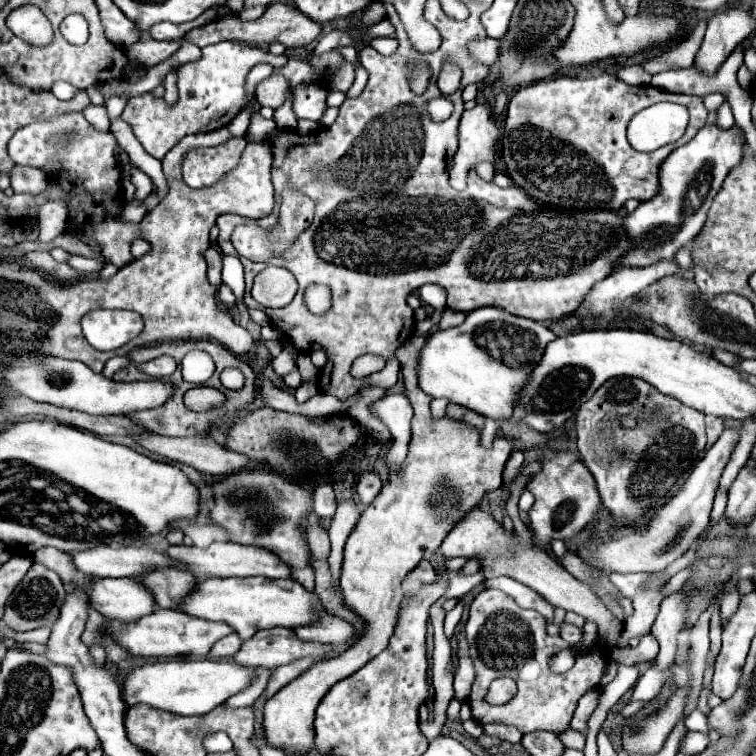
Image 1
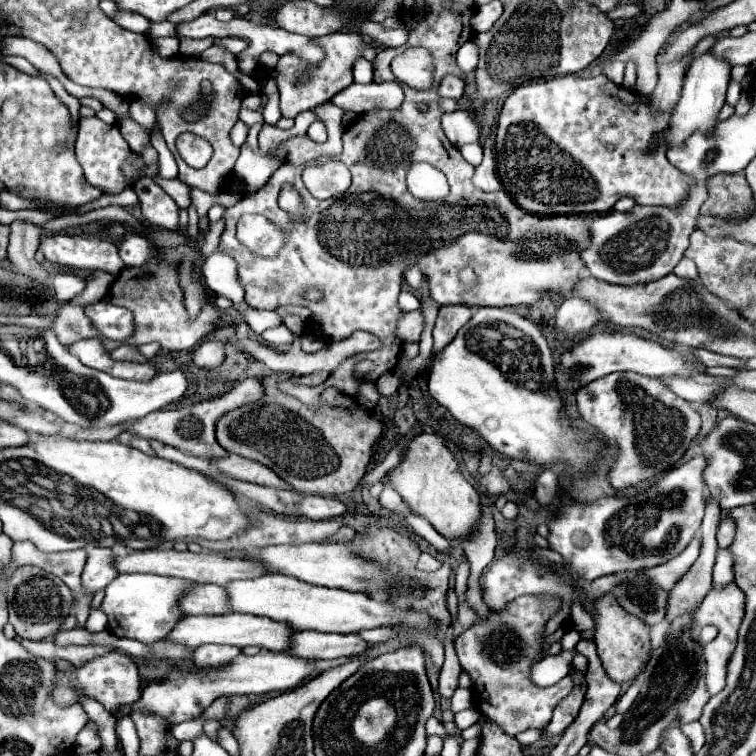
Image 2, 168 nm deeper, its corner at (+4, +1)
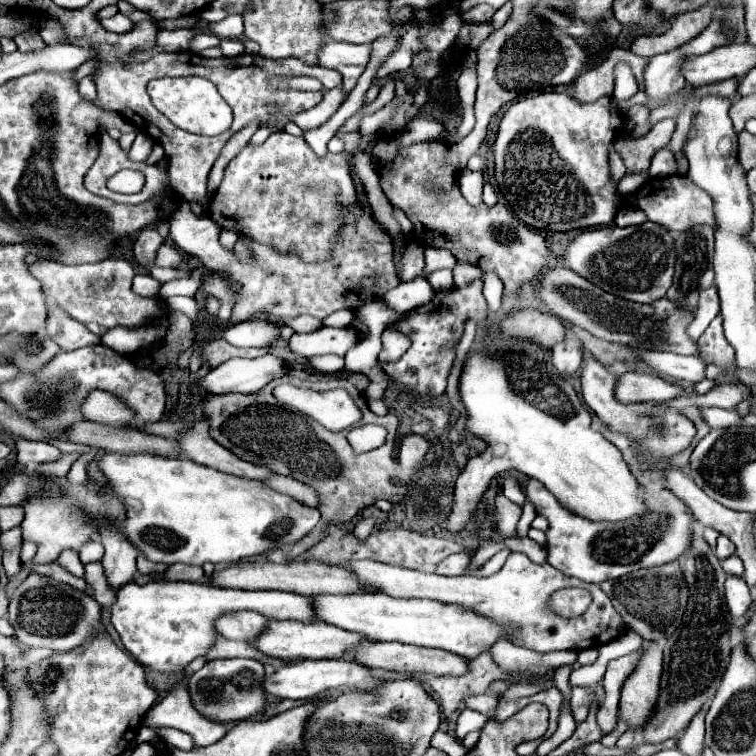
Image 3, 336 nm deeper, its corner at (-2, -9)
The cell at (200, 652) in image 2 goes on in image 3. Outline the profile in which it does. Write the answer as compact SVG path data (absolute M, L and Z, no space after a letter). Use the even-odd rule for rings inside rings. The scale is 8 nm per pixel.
M217 659L191 675L189 695L193 707L213 723L239 723L257 715L267 701L263 691L265 667L255 659Z

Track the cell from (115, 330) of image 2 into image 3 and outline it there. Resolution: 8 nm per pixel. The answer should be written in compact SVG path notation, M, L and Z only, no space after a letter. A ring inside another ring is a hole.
M37 259L29 265L29 273L41 281L47 297L55 299L55 303L75 321L79 323L97 323L103 329L121 327L139 327L149 323L159 311L161 301L147 299L131 291L131 283L135 277L135 269L125 259L105 259L89 265L61 265L51 259Z

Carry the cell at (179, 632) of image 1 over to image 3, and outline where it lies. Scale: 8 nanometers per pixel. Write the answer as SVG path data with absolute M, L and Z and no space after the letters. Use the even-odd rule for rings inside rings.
M271 619L269 627L265 629L265 635L261 635L261 639L257 639L249 645L257 647L259 651L263 651L271 657L281 657L285 661L297 661L297 659L341 659L345 655L345 651L351 651L353 647L357 647L365 641L367 641L365 635L339 629L339 627L323 623L323 621L305 623L305 621L275 621L275 619Z

